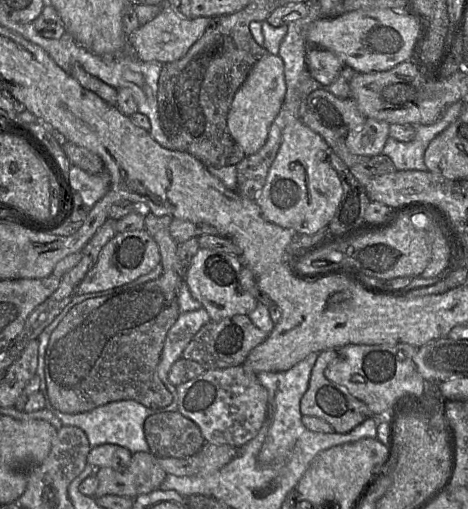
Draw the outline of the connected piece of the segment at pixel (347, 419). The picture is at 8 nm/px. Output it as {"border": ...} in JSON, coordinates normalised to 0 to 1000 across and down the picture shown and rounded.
{"border":[[[701,686],[682,694],[662,735],[658,762],[641,788],[645,815],[671,817],[701,829],[720,851],[744,851],[782,823],[797,819],[786,798],[752,778],[735,762],[705,750],[692,739],[692,727],[718,705],[720,688]]]}

